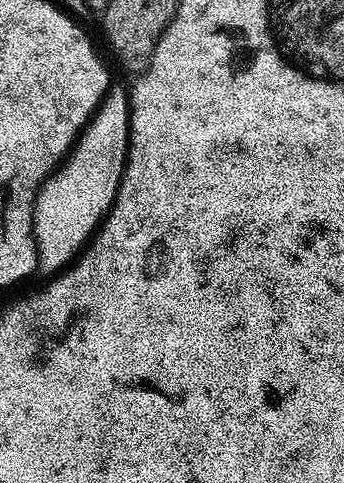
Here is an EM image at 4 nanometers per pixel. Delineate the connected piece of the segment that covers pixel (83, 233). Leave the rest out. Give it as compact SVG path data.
M111 85L78 141L58 169L42 183L34 198L34 243L38 249L38 270L54 276L67 269L100 223L122 183L126 152L130 145L130 96L127 87Z

